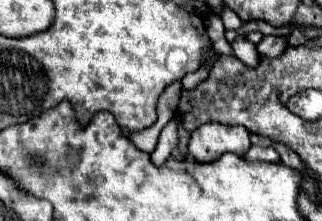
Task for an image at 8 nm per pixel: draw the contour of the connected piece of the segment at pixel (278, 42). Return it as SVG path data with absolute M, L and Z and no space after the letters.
M266 35L266 37L260 41L260 45L256 45L256 49L258 49L260 55L274 55L274 57L276 57L276 55L282 55L282 53L284 53L286 45L288 45L288 39L286 39L286 37Z

